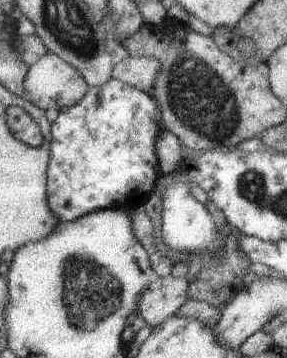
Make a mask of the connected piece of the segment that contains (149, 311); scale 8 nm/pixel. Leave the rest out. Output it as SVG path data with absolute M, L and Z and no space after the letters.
M160 277L142 294L139 311L147 325L162 325L191 300L190 281L186 277Z

